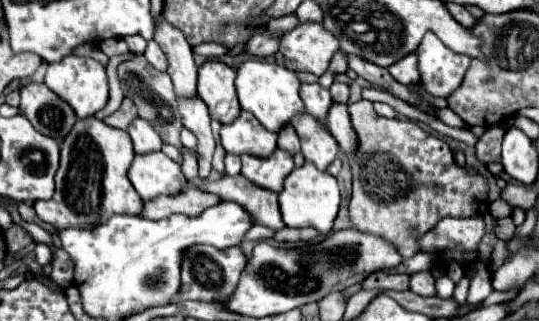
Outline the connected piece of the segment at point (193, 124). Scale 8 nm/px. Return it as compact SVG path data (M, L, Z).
M195 93L195 97L177 97L179 101L179 113L183 119L183 125L191 129L199 137L199 147L197 153L201 155L199 159L199 175L205 179L211 171L211 155L215 149L215 139L211 135L211 119L207 113L207 105L203 99Z

